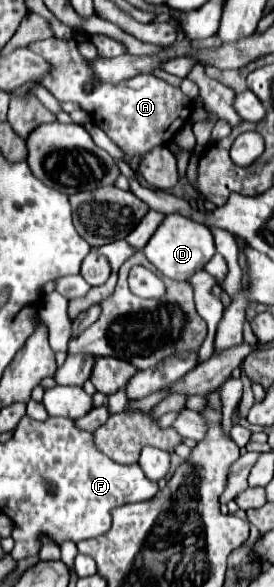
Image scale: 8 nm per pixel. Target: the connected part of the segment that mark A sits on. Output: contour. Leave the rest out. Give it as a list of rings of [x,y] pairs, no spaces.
[[[37,40],[31,42],[29,48],[39,56],[47,58],[57,70],[47,74],[41,84],[59,100],[59,102],[75,102],[85,112],[97,120],[97,126],[123,150],[125,162],[131,166],[133,172],[139,172],[139,164],[143,156],[157,148],[169,144],[179,128],[191,118],[191,100],[181,92],[181,88],[167,84],[161,78],[151,74],[139,74],[131,80],[121,82],[119,86],[101,84],[93,78],[91,68],[85,64],[83,56],[77,50],[75,40]]]

